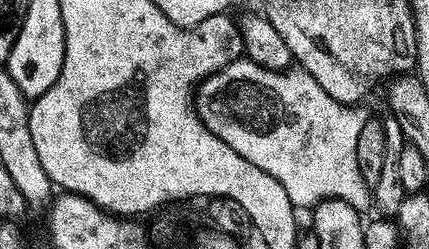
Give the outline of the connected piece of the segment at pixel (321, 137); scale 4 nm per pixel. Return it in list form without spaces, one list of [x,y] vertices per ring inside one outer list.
[[[248,58],[233,60],[226,68],[220,68],[218,72],[211,74],[197,85],[195,107],[203,126],[207,126],[207,130],[211,130],[211,134],[215,134],[223,142],[227,142],[227,146],[231,146],[231,150],[235,150],[235,154],[247,158],[247,162],[259,166],[259,170],[267,170],[267,174],[271,174],[271,178],[275,178],[275,182],[279,182],[279,186],[283,186],[283,190],[287,190],[287,198],[291,198],[294,209],[306,208],[306,210],[312,210],[322,200],[342,200],[358,210],[365,210],[365,207],[370,207],[371,188],[370,185],[365,183],[363,174],[359,174],[359,162],[355,158],[355,146],[359,142],[359,130],[363,130],[365,125],[366,113],[361,113],[360,107],[335,102],[335,98],[331,98],[331,94],[327,94],[327,90],[323,90],[323,86],[319,86],[319,82],[315,82],[315,78],[311,78],[311,74],[302,72],[300,67],[293,66],[286,71],[277,71],[265,69],[263,65],[257,65]]]

